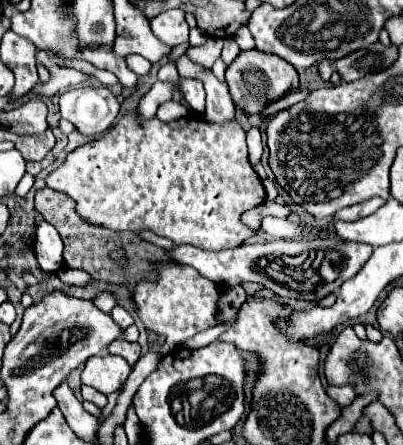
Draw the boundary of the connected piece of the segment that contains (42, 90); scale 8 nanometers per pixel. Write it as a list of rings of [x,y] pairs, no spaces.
[[[37,51],[37,61],[43,63],[45,69],[50,73],[47,83],[37,81],[37,85],[31,89],[31,93],[37,95],[37,97],[49,97],[51,99],[61,89],[74,87],[77,83],[82,83],[88,77],[88,75],[74,68],[62,67],[55,64],[45,51]]]

